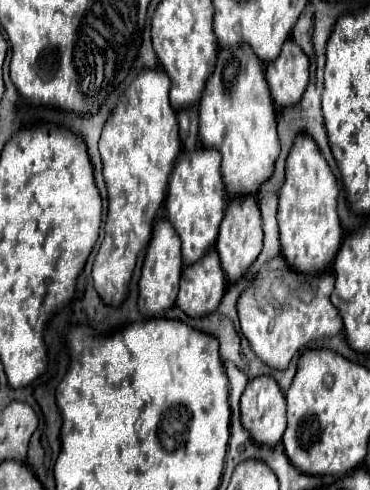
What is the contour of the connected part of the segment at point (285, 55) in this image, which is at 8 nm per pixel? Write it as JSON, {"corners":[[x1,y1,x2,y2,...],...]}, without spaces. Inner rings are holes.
{"corners":[[287,40,281,54,267,64,265,78,279,108,295,106,309,82,309,60,293,40]]}

